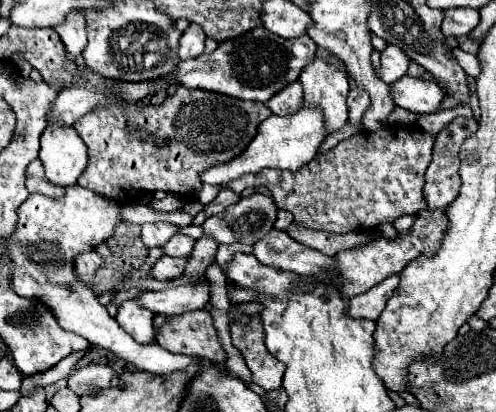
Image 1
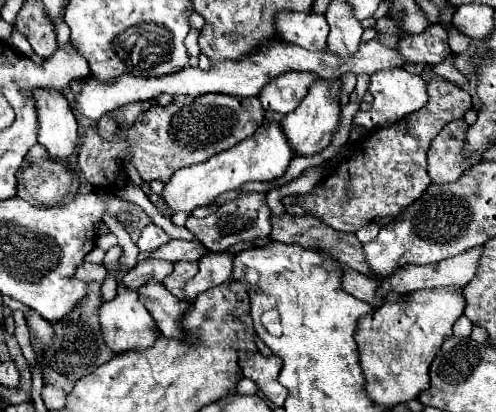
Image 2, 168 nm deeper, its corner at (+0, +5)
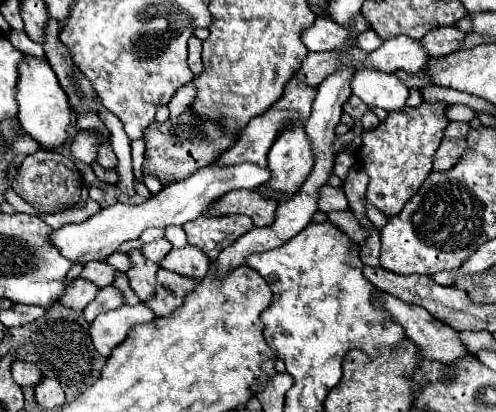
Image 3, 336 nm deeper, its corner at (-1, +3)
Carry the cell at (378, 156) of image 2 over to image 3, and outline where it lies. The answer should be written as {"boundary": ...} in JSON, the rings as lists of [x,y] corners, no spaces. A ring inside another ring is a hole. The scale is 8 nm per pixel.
{"boundary":[[[423,102],[415,108],[403,108],[401,112],[391,112],[375,130],[363,132],[359,160],[363,162],[363,168],[369,176],[367,202],[381,210],[385,216],[397,216],[405,202],[431,174],[431,158],[439,148],[443,132],[449,124],[445,114],[449,106],[451,104],[445,102]],[[389,140],[397,142],[397,146],[391,146]]]}

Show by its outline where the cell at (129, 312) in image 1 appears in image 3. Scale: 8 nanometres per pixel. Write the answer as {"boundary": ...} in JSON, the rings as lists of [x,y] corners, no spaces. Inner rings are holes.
{"boundary":[[[139,302],[137,306],[123,304],[117,310],[109,310],[97,316],[91,322],[89,334],[97,352],[101,356],[109,356],[111,350],[127,338],[127,332],[131,326],[141,324],[141,322],[151,322],[153,318],[155,318],[153,310],[143,302]]]}

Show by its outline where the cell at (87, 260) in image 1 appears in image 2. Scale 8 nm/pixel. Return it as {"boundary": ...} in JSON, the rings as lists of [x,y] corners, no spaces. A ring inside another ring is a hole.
{"boundary":[[[82,262],[76,270],[76,278],[80,278],[82,282],[102,282],[106,276],[106,268],[102,264],[90,264],[90,262]]]}

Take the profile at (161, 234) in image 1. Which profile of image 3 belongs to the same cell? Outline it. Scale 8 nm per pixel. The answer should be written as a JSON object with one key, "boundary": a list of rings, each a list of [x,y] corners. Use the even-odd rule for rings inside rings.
{"boundary":[[[159,238],[159,240],[153,240],[149,244],[141,244],[139,250],[143,252],[145,258],[149,258],[153,262],[159,262],[171,250],[171,242],[167,238]]]}

